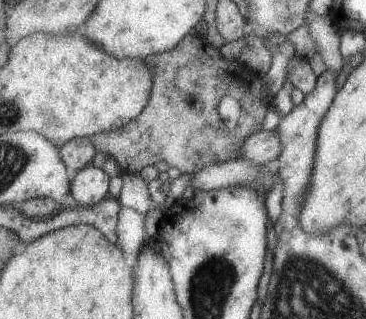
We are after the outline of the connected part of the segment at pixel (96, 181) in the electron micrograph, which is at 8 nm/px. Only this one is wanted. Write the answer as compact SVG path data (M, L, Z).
M93 165L84 166L77 171L69 183L69 193L81 206L92 206L109 194L109 176Z

